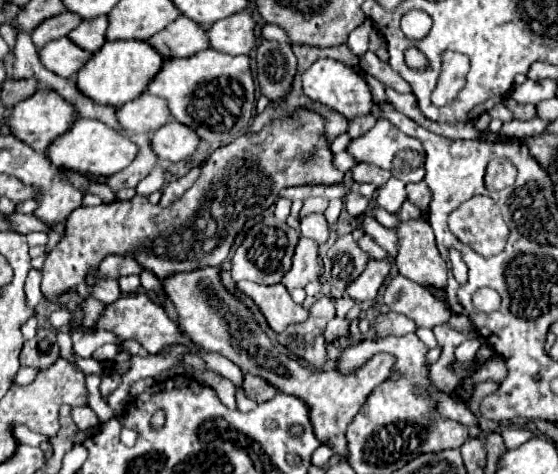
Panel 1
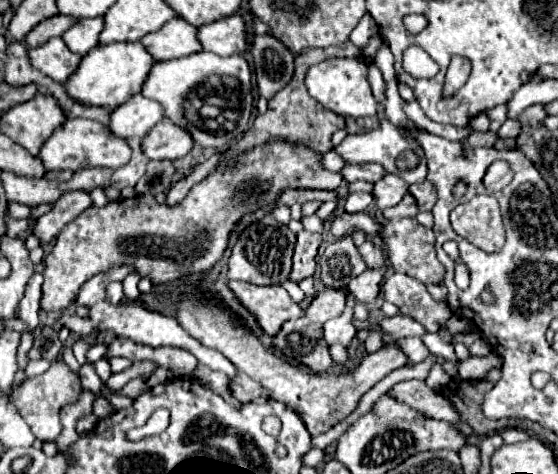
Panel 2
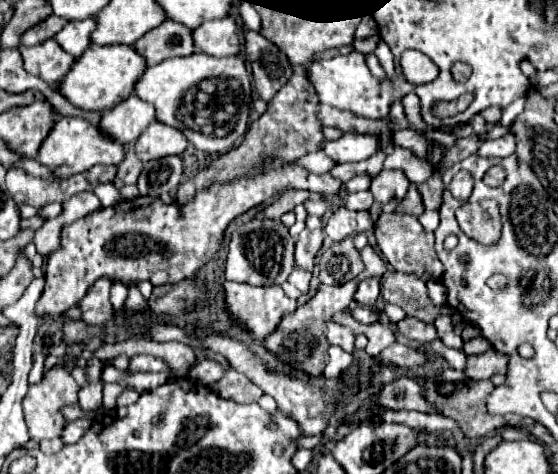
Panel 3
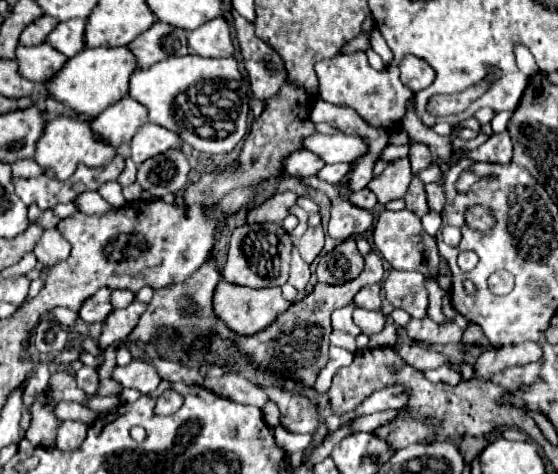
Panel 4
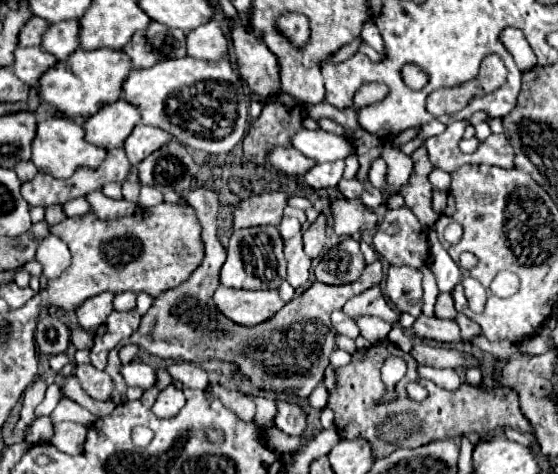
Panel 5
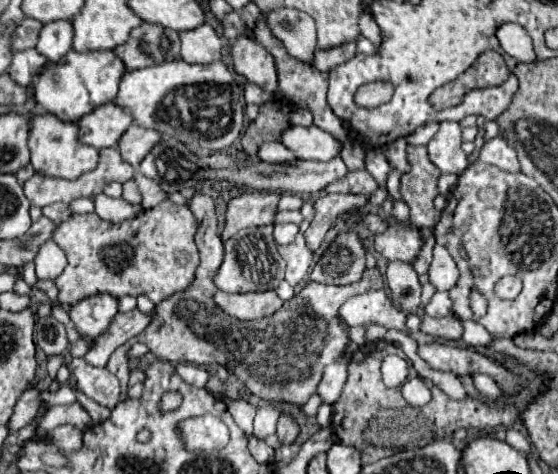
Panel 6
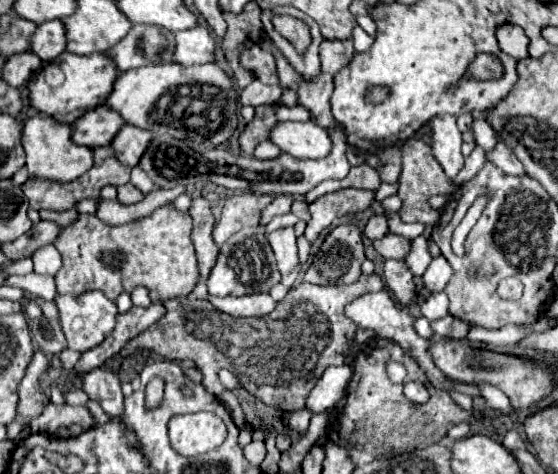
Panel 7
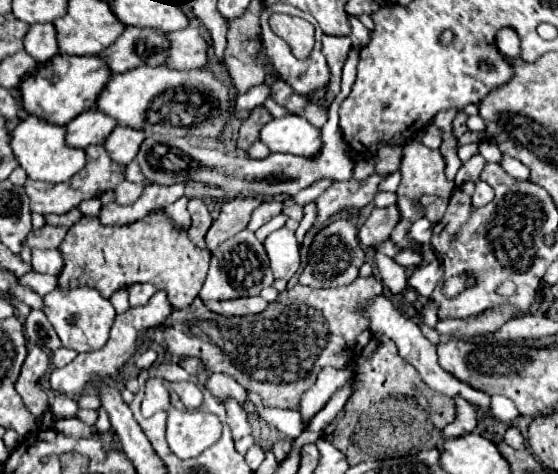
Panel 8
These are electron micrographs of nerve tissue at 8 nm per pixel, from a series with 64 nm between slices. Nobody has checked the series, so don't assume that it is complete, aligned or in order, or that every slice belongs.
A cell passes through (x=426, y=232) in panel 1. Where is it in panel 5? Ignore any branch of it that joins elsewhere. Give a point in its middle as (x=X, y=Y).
(x=402, y=240)

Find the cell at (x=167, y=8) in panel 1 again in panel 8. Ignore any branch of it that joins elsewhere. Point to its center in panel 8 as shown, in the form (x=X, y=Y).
(x=89, y=27)

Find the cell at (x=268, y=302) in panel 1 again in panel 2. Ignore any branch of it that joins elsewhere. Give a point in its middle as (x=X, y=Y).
(x=271, y=305)

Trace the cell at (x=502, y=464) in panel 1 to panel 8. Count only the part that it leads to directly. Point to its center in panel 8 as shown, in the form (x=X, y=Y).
(x=477, y=464)

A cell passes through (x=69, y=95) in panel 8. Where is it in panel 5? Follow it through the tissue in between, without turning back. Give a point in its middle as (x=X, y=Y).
(x=80, y=87)

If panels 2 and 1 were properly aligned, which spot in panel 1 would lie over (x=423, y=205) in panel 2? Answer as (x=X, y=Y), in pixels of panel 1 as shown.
(x=423, y=205)

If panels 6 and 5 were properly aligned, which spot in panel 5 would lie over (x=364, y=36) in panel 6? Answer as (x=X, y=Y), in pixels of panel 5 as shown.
(x=364, y=36)

